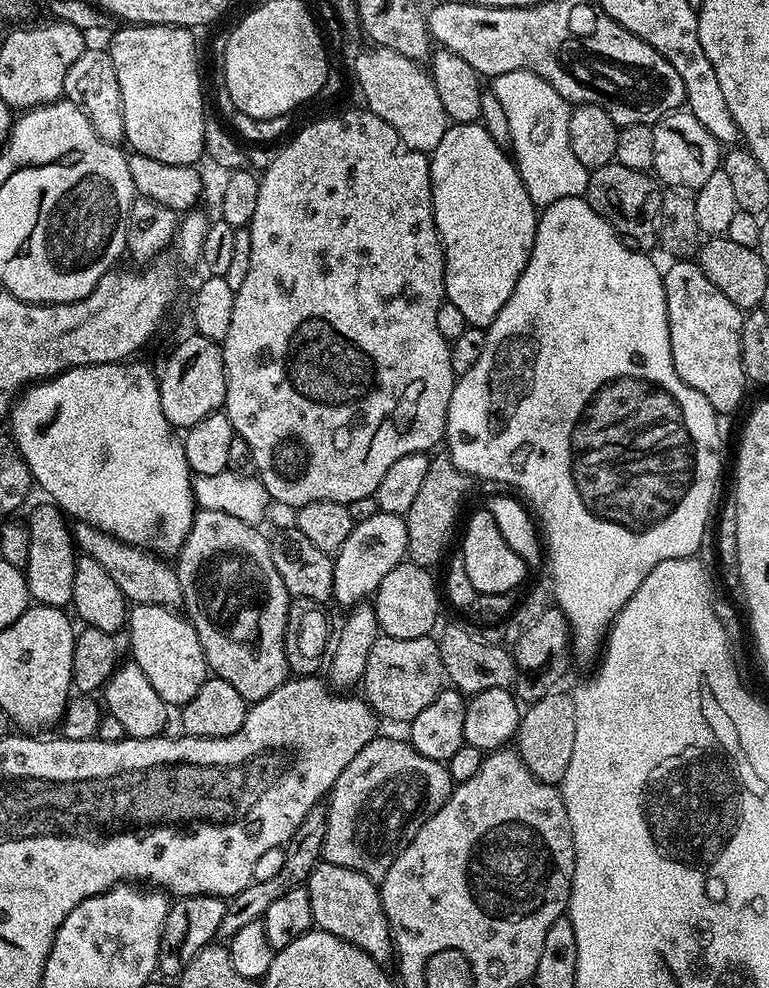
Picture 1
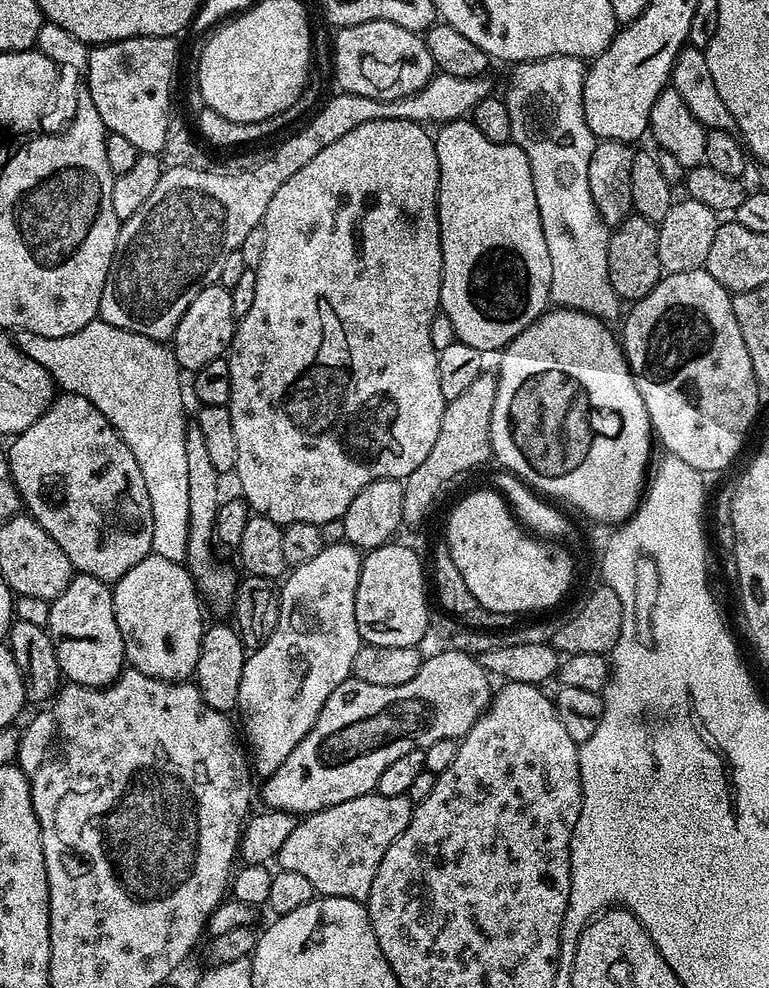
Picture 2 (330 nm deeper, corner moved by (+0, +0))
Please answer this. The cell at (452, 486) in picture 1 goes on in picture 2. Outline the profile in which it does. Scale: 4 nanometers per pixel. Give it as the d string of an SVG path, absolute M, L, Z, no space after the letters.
M486 370L462 395L447 401L442 414L442 426L438 426L438 439L430 449L430 454L422 461L422 466L404 477L402 483L402 518L404 524L420 524L432 512L440 491L455 476L484 464L493 459L490 420L494 414L496 398L496 376Z

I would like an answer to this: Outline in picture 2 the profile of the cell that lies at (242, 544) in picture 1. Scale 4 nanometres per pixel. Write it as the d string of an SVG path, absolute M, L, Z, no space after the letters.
M194 422L186 427L186 478L190 482L190 522L188 523L188 554L186 567L196 581L197 589L208 604L216 612L233 611L236 603L237 569L223 564L212 549L216 531L216 515L222 503L220 496L220 480L222 473L214 470L214 465L206 450L206 442L202 438L202 430Z

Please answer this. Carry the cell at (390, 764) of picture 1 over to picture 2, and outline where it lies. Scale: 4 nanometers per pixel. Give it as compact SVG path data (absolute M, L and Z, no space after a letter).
M369 794L350 798L350 802L338 802L338 806L330 806L322 812L305 815L297 823L290 838L282 842L282 850L277 854L275 863L280 868L294 870L294 874L302 874L302 878L309 880L313 893L320 896L367 901L370 886L374 886L374 874L378 874L378 866L386 850L390 850L390 846L400 837L402 830L406 830L413 807L413 801L407 796Z

